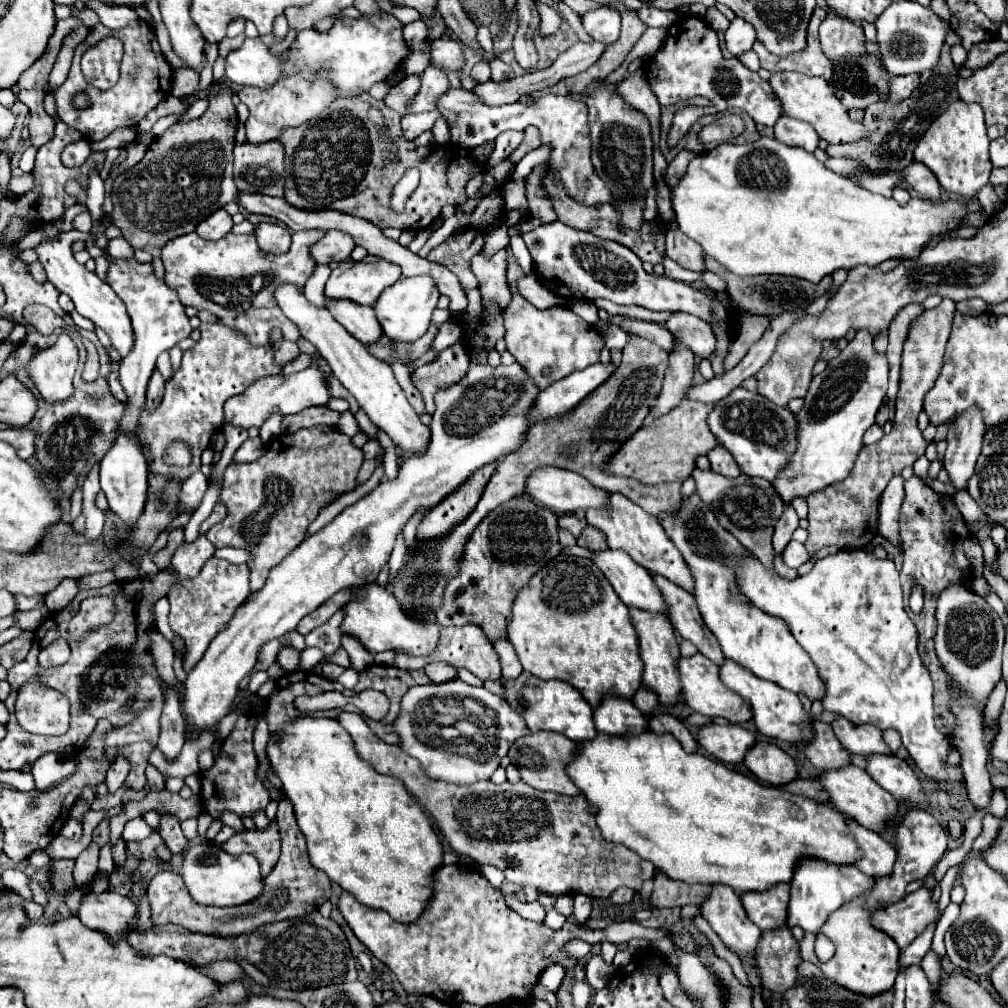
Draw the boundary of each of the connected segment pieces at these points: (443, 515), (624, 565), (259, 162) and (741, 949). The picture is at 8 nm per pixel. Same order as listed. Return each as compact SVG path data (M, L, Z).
M486 464L454 494L450 494L436 508L432 508L422 518L416 540L434 540L434 536L446 536L446 532L450 532L454 524L460 524L462 520L466 520L466 516L476 508L494 470L496 470L496 464Z
M594 552L594 564L604 572L604 576L610 580L612 588L626 606L652 614L668 614L668 606L652 576L640 564L634 564L634 560L626 556L626 552Z
M280 142L236 144L234 172L238 190L284 196L284 146Z
M716 884L716 886L712 886L710 898L700 906L700 910L702 910L702 916L710 922L712 930L726 944L726 948L730 948L742 960L742 964L748 964L750 968L754 968L754 964L756 964L754 954L756 954L756 948L758 948L758 940L762 936L762 930L746 916L746 910L740 904L740 898L736 896L736 892L728 886Z

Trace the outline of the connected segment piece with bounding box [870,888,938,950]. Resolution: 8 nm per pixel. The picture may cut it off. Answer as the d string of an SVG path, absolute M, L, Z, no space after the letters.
M926 888L908 894L898 904L890 904L884 910L876 910L870 918L874 928L884 930L898 944L900 950L908 948L912 940L936 920L936 902L932 902L932 892Z

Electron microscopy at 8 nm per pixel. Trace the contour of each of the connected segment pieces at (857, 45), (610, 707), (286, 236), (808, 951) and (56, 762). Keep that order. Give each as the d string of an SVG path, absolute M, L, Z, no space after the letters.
M828 12L826 20L820 24L820 44L828 58L866 54L866 38L862 26L838 16L838 12Z
M606 696L594 710L594 724L598 732L608 736L638 736L648 730L646 716L630 700L616 696Z
M258 224L254 232L258 246L268 254L282 254L290 248L290 230L276 224Z
M806 932L804 940L800 942L800 954L802 954L802 958L808 960L808 962L812 962L812 964L818 960L816 954L814 954L814 940L816 940L816 934Z
M44 754L32 764L36 790L46 790L72 774L74 774L74 760L64 754Z

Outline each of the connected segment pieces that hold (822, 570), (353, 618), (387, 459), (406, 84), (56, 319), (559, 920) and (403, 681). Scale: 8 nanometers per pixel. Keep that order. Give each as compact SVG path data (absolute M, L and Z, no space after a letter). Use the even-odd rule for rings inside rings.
M860 548L840 550L832 556L816 560L814 568L806 576L786 580L762 566L756 556L746 556L736 568L736 584L750 604L780 618L798 644L810 654L818 674L826 682L826 696L822 700L826 710L836 712L854 724L874 724L880 730L896 730L914 764L928 780L938 782L940 790L952 792L964 782L962 772L946 764L950 740L934 726L932 680L918 656L918 632L904 610L900 576L892 560L876 558L870 550Z
M368 584L362 588L352 588L356 594L356 600L344 606L344 622L342 632L356 636L370 654L378 652L404 652L410 656L430 656L434 654L434 648L440 640L440 628L438 624L418 624L418 620L410 620L406 616L404 608L394 600L394 594L386 588L380 588L378 584Z
M378 428L378 442L384 448L384 468L386 468L386 478L396 478L398 470L398 454L396 454L396 444L386 438L386 434L380 432Z
M406 76L404 80L400 80L396 86L390 88L388 96L386 96L386 104L396 110L400 116L406 116L406 104L410 104L410 100L414 100L414 92L418 92L420 88L420 78L416 76Z
M28 306L24 310L24 318L40 334L46 334L46 336L52 334L54 330L58 330L58 328L68 328L68 324L46 306Z
M552 908L552 910L548 910L548 914L546 914L546 920L544 920L544 924L546 926L550 926L550 928L554 928L554 930L558 930L558 928L562 928L562 924L566 922L566 916L562 916L556 908Z
M370 666L366 670L366 688L376 688L380 692L384 692L390 702L396 706L390 706L392 712L400 712L400 700L402 696L408 692L410 686L416 686L416 684L430 684L430 678L426 676L424 670L414 670L414 672L408 672L408 670L398 670L394 666Z

